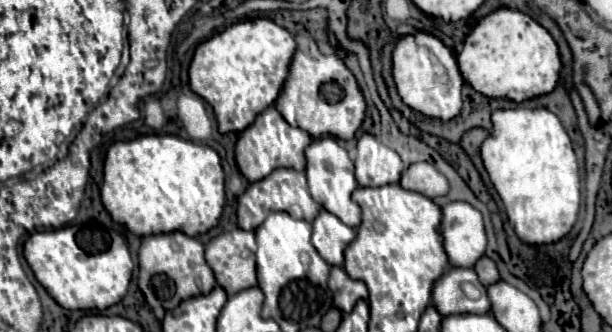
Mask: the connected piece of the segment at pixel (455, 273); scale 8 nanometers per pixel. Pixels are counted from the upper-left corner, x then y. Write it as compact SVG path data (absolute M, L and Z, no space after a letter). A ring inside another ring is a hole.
M450 268L442 278L438 278L438 286L434 286L434 306L442 316L452 314L488 314L490 300L486 288L480 284L476 272L472 268ZM464 284L472 284L480 294L478 298L470 298L464 292Z

